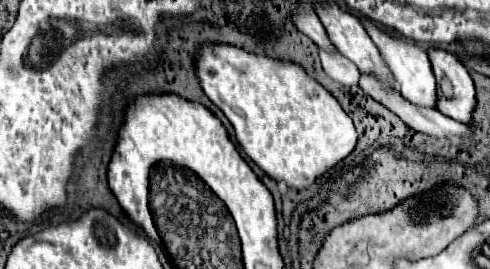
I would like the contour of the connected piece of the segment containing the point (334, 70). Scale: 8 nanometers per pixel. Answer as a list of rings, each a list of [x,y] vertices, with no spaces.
[[[318,47],[318,51],[320,51],[322,67],[324,67],[324,71],[328,73],[330,79],[334,79],[334,81],[338,81],[342,85],[356,85],[358,83],[360,71],[352,61],[348,61],[340,53],[330,53],[330,51],[324,51],[320,47]]]

